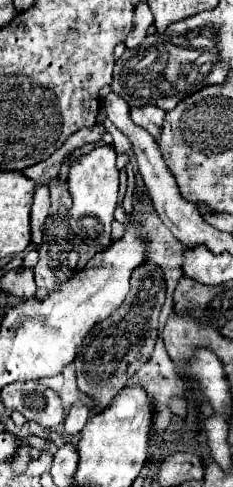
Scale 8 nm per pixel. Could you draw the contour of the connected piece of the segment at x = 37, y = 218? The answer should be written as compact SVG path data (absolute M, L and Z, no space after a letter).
M37 185L35 201L31 207L31 241L35 245L43 239L43 223L49 215L49 189L45 185Z

